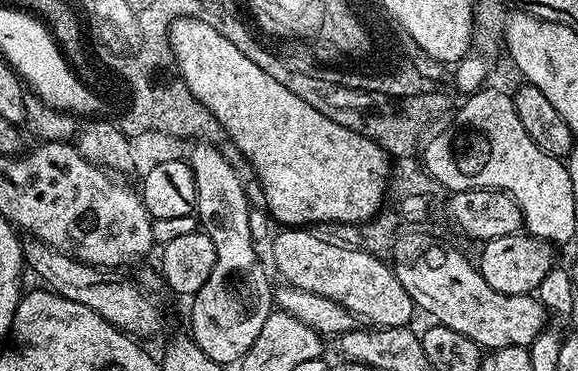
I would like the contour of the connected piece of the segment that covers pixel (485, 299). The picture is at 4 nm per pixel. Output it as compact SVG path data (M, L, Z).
M430 241L415 255L402 255L393 260L394 276L404 285L419 312L427 311L439 327L456 329L464 333L483 350L524 347L545 330L548 312L533 294L510 295L500 293L484 279L479 268L462 251L445 247L440 241Z

